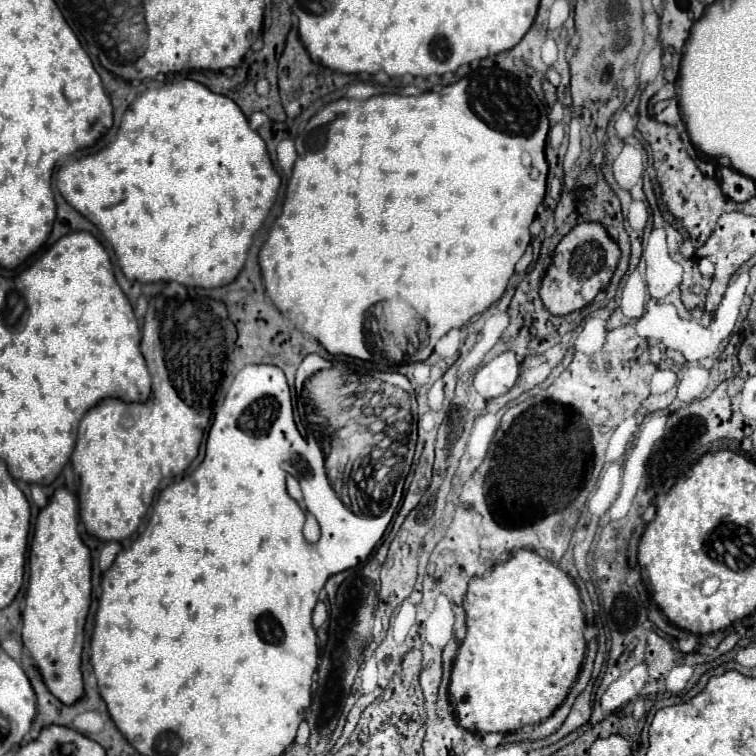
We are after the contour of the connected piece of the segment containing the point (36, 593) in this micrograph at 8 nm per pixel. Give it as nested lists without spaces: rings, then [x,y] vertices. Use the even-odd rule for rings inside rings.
[[[57,488],[49,498],[47,506],[41,508],[35,532],[29,548],[29,586],[25,594],[23,610],[23,628],[21,638],[29,654],[39,666],[43,682],[55,698],[63,704],[73,704],[83,696],[83,678],[81,678],[81,650],[83,650],[83,624],[89,614],[91,604],[91,556],[89,548],[77,532],[77,494],[67,488]]]

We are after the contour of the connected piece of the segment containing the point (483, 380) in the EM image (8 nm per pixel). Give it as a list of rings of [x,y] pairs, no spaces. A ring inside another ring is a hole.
[[[503,352],[477,370],[473,386],[485,400],[491,400],[509,392],[515,386],[517,376],[519,376],[519,362],[515,352]]]

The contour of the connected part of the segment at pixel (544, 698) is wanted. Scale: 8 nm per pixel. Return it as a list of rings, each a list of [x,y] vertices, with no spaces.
[[[515,550],[507,562],[493,566],[487,576],[475,576],[469,582],[463,608],[467,612],[467,636],[453,660],[449,684],[459,724],[481,734],[505,734],[549,718],[565,700],[585,658],[585,614],[573,580],[537,552]]]

